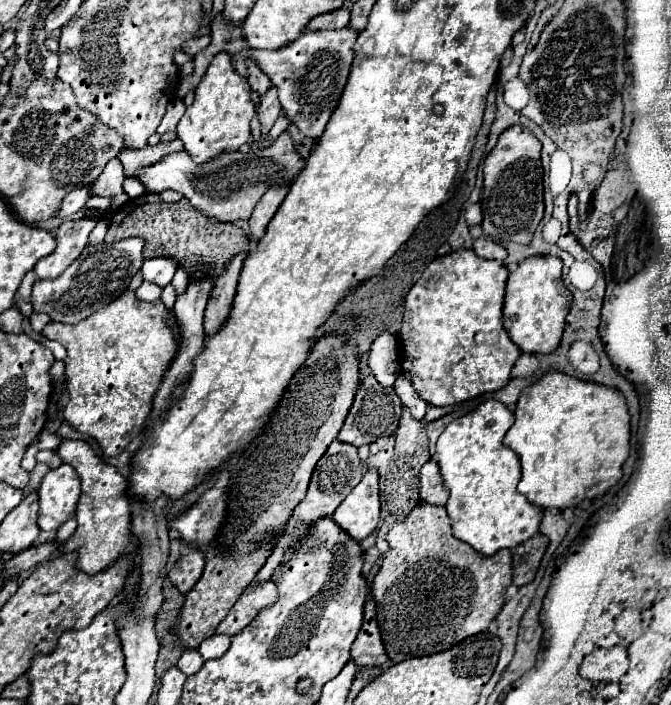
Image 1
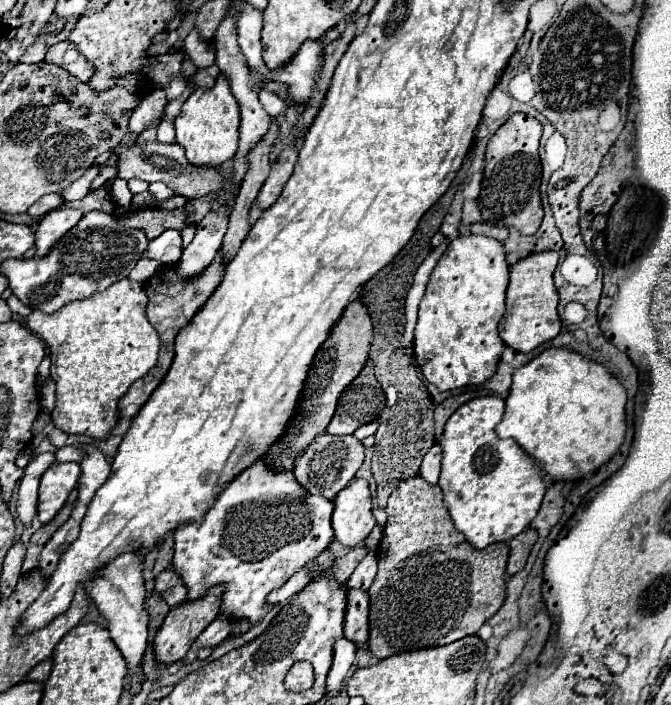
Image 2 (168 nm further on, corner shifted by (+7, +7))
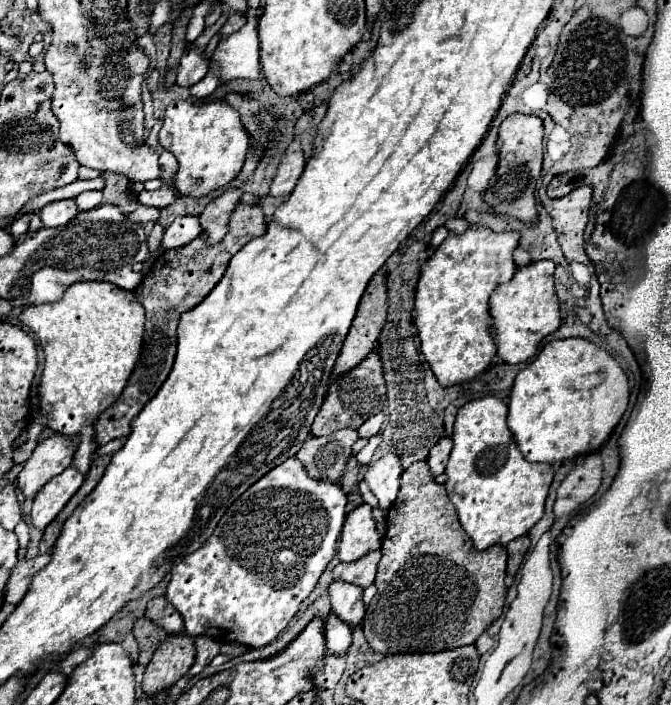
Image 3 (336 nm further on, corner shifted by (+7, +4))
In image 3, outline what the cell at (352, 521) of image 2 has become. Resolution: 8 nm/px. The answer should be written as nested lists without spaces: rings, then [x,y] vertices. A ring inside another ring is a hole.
[[[362,503],[344,521],[344,529],[338,545],[338,559],[342,563],[354,563],[382,547],[382,535],[376,531],[372,507]]]

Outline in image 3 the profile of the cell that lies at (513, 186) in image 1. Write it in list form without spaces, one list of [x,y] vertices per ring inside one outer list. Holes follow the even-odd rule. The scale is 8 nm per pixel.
[[[516,113],[504,119],[504,123],[500,125],[500,137],[498,137],[500,163],[494,179],[490,181],[490,187],[484,193],[484,201],[492,207],[496,215],[518,217],[526,223],[536,221],[534,189],[542,169],[542,135],[544,135],[542,119],[536,115]]]

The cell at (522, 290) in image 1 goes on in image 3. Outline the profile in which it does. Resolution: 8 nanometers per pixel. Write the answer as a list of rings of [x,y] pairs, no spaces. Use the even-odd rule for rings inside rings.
[[[536,261],[526,267],[520,267],[508,283],[496,287],[496,291],[490,297],[488,311],[498,357],[510,365],[528,361],[536,353],[540,341],[546,335],[554,333],[562,321],[558,297],[554,293],[554,263]]]

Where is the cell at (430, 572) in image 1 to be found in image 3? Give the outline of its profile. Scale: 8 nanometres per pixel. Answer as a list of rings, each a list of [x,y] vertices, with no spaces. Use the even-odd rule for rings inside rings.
[[[416,461],[404,471],[398,497],[386,513],[386,535],[380,553],[382,559],[376,573],[378,591],[366,607],[366,617],[362,621],[368,645],[376,653],[422,653],[472,645],[504,611],[504,577],[508,559],[506,549],[502,545],[492,545],[486,551],[474,549],[472,541],[460,527],[456,509],[448,499],[444,485],[440,485],[434,475],[430,475],[426,461]]]

